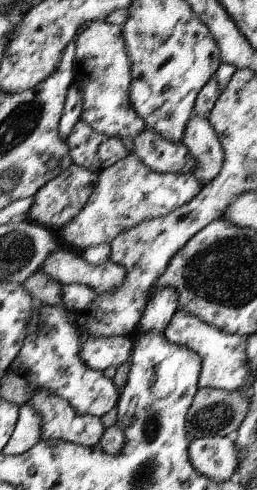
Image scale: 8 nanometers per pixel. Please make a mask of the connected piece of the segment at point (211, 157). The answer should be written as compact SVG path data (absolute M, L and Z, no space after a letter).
M192 115L181 142L195 158L193 174L204 187L216 178L225 162L222 144L206 118Z

